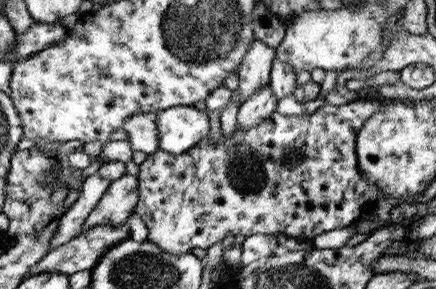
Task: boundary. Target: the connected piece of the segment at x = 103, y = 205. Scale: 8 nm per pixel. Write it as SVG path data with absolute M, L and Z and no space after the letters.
M125 173L119 179L113 180L85 221L81 233L99 225L111 227L125 225L138 204L138 193L137 175Z

